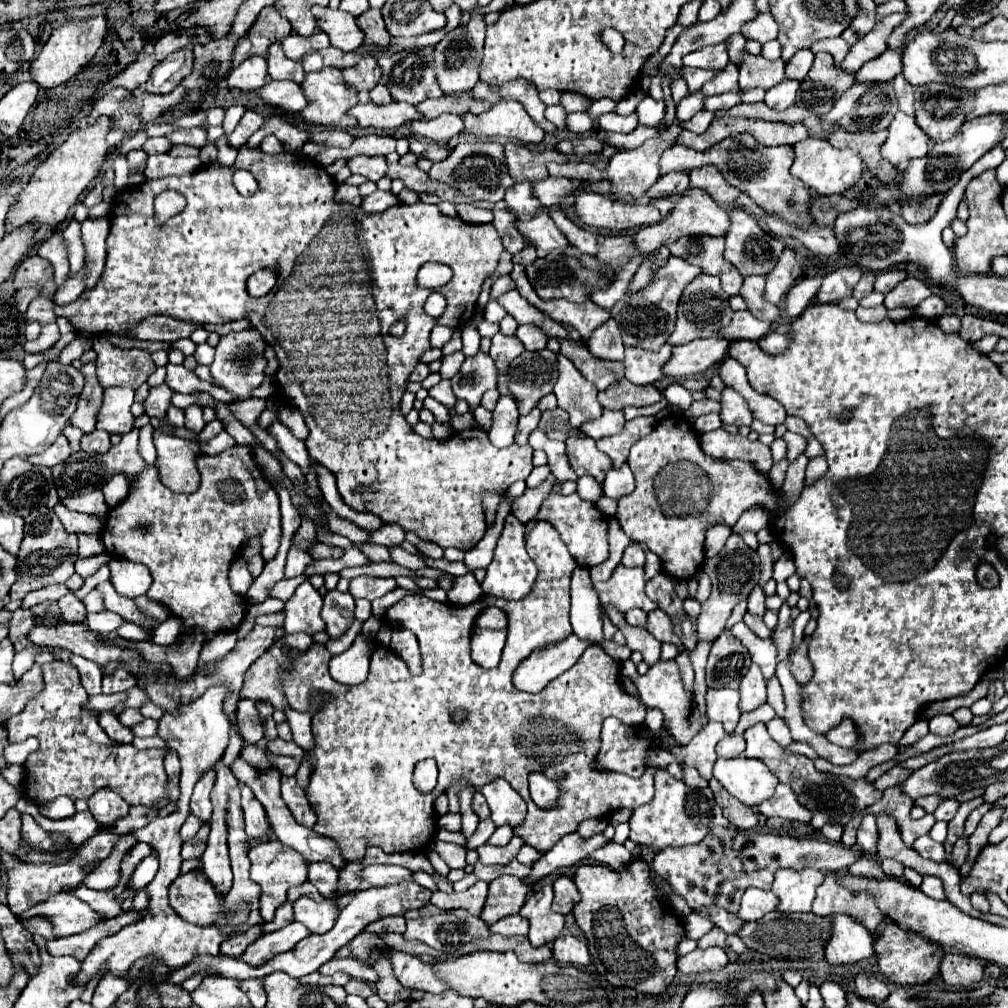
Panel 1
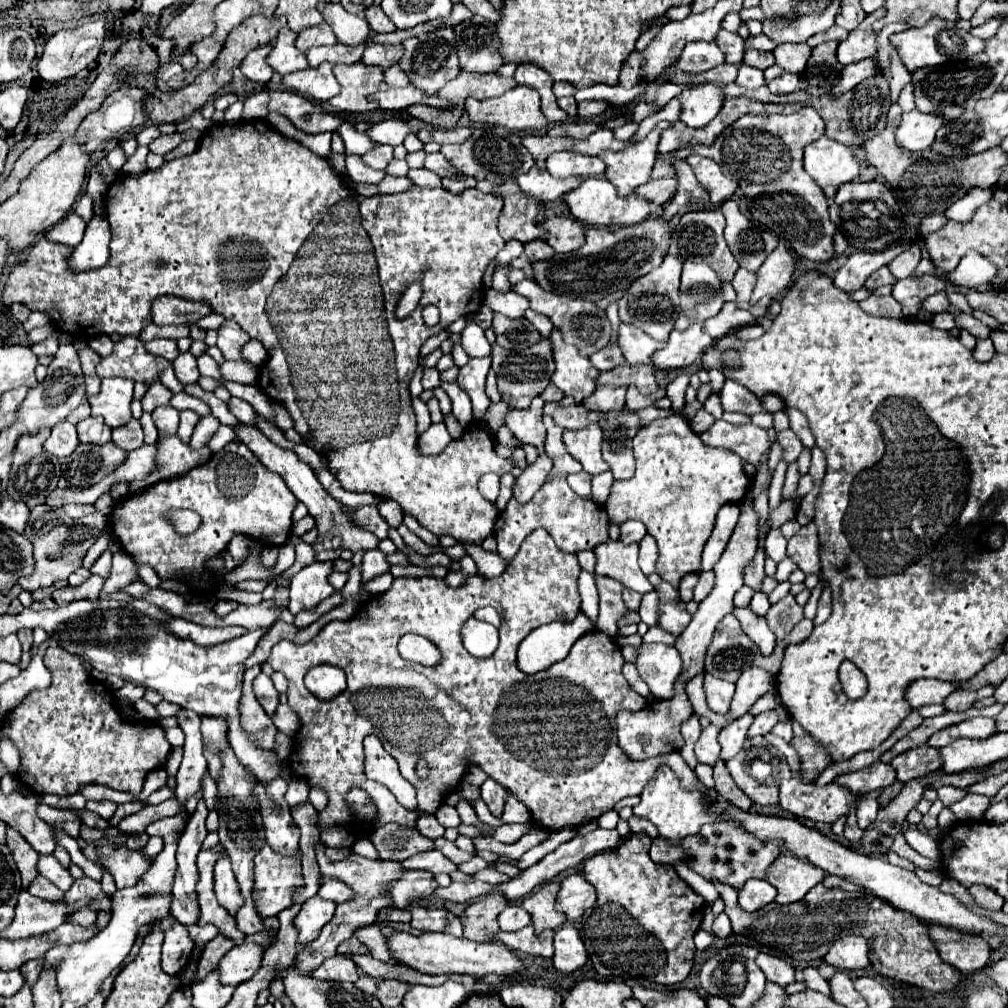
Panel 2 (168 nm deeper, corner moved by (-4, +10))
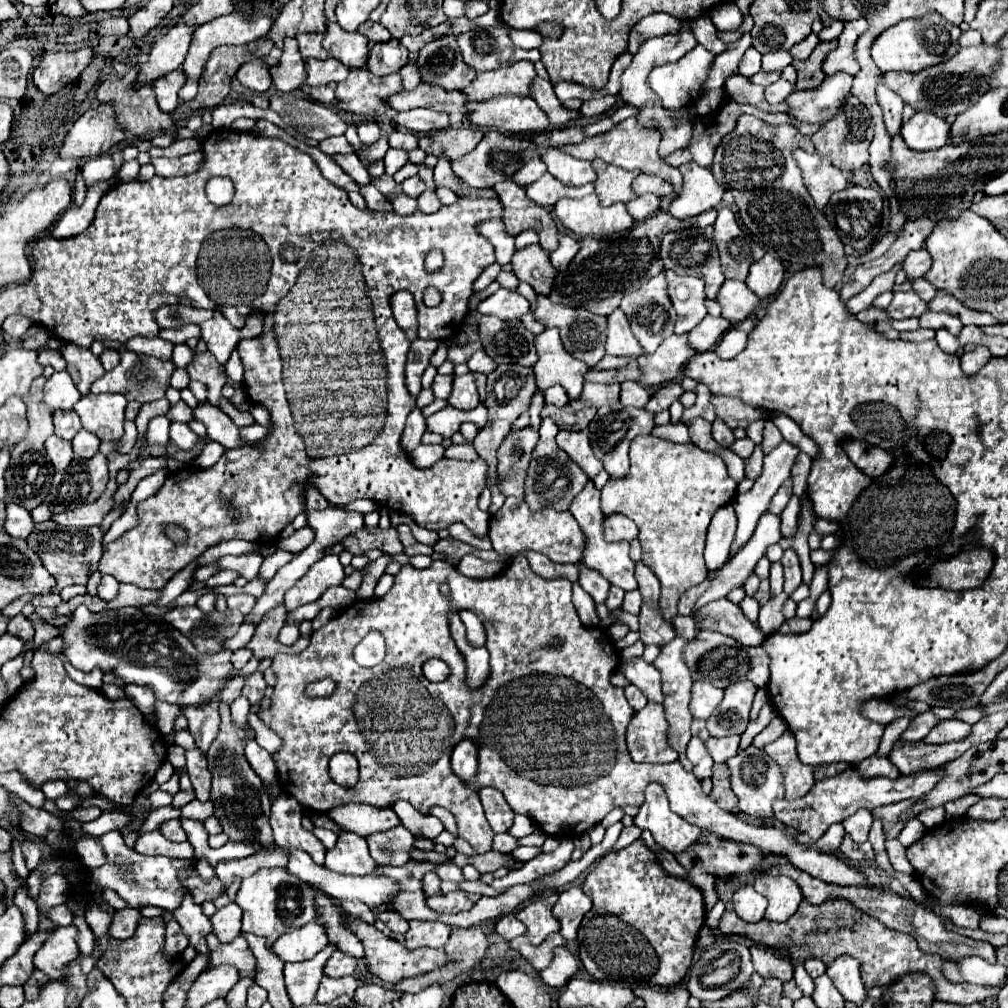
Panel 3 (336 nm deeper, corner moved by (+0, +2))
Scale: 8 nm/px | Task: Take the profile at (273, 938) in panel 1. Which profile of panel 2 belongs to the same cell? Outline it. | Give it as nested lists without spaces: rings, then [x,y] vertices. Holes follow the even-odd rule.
[[[244,943],[234,949],[230,949],[218,963],[220,981],[226,985],[240,985],[242,981],[248,981],[262,963],[264,949],[254,943]]]

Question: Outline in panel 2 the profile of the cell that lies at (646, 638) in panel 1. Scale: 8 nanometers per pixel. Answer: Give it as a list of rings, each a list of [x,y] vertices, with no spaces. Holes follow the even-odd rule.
[[[594,575],[600,595],[600,615],[596,627],[608,635],[616,635],[616,621],[628,611],[622,601],[622,583],[614,581],[612,577]]]

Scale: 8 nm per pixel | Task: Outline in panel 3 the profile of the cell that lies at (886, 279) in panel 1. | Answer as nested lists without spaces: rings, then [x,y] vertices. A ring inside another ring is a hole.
[[[918,249],[918,251],[908,253],[908,257],[906,257],[904,263],[902,263],[902,269],[906,271],[908,279],[914,281],[914,279],[924,277],[926,271],[930,269],[930,265],[932,265],[930,253],[926,253],[926,249]]]

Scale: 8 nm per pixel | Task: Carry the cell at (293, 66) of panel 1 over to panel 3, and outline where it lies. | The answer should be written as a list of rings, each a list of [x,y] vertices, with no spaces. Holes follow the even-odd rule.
[[[284,39],[282,57],[280,57],[278,65],[270,67],[270,75],[272,75],[274,87],[282,93],[290,93],[306,81],[304,59],[298,53],[296,39]]]

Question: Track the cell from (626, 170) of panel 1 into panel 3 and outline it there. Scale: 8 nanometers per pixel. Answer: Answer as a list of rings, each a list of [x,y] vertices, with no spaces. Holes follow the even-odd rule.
[[[594,159],[592,167],[598,173],[598,179],[594,183],[596,185],[596,195],[600,197],[600,201],[602,201],[604,207],[614,205],[618,201],[626,203],[626,201],[630,201],[630,199],[636,197],[636,193],[632,191],[632,181],[640,173],[626,171],[622,167],[610,165],[610,163],[602,161],[602,159]]]

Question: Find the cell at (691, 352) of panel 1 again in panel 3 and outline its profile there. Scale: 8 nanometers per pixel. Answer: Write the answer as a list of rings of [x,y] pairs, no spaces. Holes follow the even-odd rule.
[[[670,335],[662,341],[662,345],[652,355],[642,355],[638,359],[638,365],[642,369],[642,387],[662,385],[672,381],[680,371],[682,365],[696,355],[696,351],[688,345],[686,335]]]

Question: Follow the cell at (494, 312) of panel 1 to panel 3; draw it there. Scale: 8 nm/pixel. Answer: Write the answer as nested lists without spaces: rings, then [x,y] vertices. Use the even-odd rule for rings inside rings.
[[[500,271],[498,277],[496,277],[496,281],[500,283],[500,287],[504,287],[504,289],[512,289],[512,291],[514,291],[514,289],[518,287],[518,283],[520,283],[518,277],[516,277],[514,273],[506,273],[506,271]]]

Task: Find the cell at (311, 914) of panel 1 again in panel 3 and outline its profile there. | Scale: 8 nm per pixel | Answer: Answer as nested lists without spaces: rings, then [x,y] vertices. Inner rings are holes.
[[[312,921],[292,933],[282,935],[272,945],[272,949],[278,951],[278,957],[282,957],[282,961],[294,963],[294,961],[306,961],[314,957],[314,953],[318,953],[326,945],[328,945],[328,937],[324,925],[320,921]]]

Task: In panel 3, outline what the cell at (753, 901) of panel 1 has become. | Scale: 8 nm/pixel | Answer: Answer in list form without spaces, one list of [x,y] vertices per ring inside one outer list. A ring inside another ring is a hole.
[[[742,885],[732,897],[732,907],[734,907],[736,915],[744,921],[750,921],[750,923],[764,919],[766,905],[768,905],[766,897],[756,893],[752,885]]]

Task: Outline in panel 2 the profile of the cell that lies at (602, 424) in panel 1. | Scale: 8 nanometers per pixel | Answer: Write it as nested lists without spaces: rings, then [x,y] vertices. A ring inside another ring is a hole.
[[[596,385],[594,393],[582,401],[582,405],[590,411],[610,411],[610,409],[622,409],[624,407],[624,395],[626,387],[616,385]]]

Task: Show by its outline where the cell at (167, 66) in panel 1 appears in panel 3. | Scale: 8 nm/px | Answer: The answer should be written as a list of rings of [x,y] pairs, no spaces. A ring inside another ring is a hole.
[[[174,71],[174,73],[168,73],[160,79],[156,79],[154,83],[154,93],[156,93],[156,99],[158,99],[158,105],[162,111],[170,113],[176,109],[178,105],[178,91],[180,87],[186,83],[186,75],[184,71]]]

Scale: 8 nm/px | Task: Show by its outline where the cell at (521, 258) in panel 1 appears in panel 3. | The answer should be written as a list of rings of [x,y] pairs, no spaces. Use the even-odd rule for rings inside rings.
[[[528,245],[524,249],[518,249],[512,257],[512,267],[520,281],[532,285],[536,293],[540,295],[550,293],[556,269],[550,265],[548,251],[544,251],[540,245]]]

